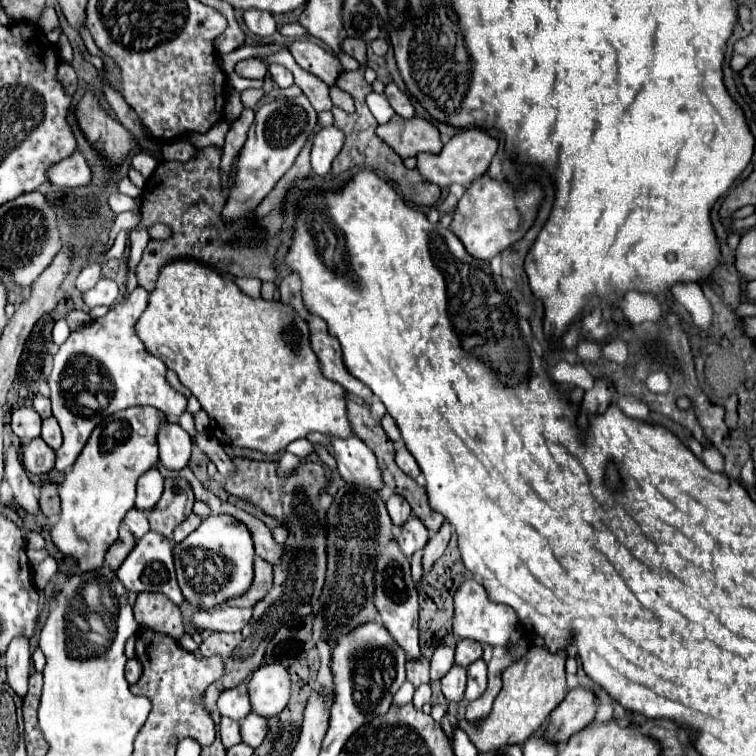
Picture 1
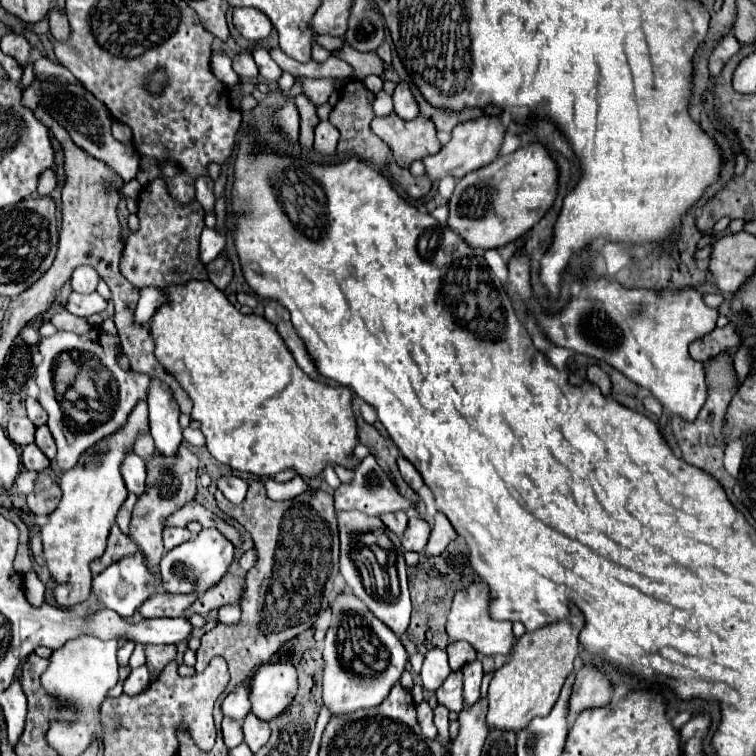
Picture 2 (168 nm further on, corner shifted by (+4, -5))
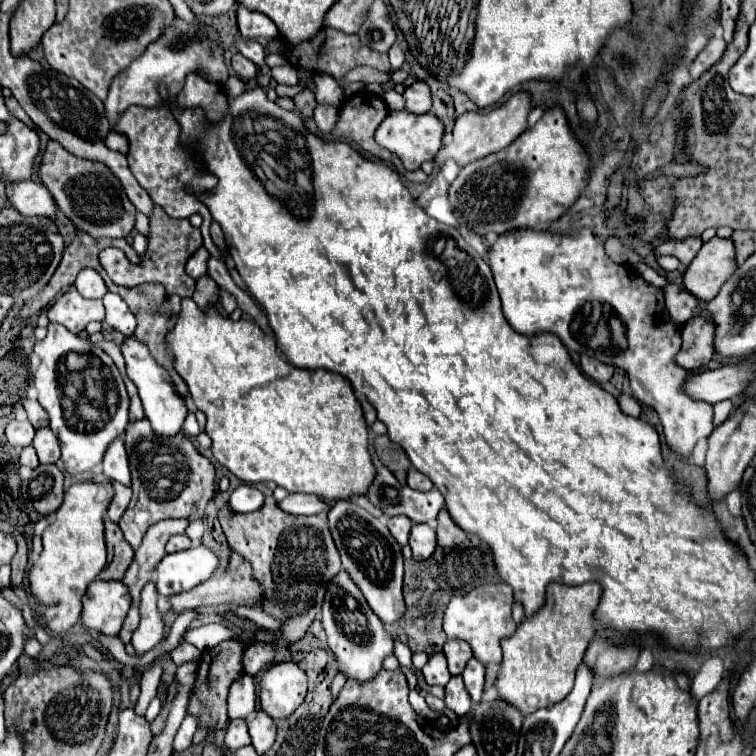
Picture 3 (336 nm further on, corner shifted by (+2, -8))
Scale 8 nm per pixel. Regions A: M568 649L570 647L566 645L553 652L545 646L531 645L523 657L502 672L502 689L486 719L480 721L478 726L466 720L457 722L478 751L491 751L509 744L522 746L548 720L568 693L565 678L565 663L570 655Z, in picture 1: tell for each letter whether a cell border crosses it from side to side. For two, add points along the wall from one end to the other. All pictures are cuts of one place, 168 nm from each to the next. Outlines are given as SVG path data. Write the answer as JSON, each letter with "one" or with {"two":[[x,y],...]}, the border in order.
{"A":"one"}

